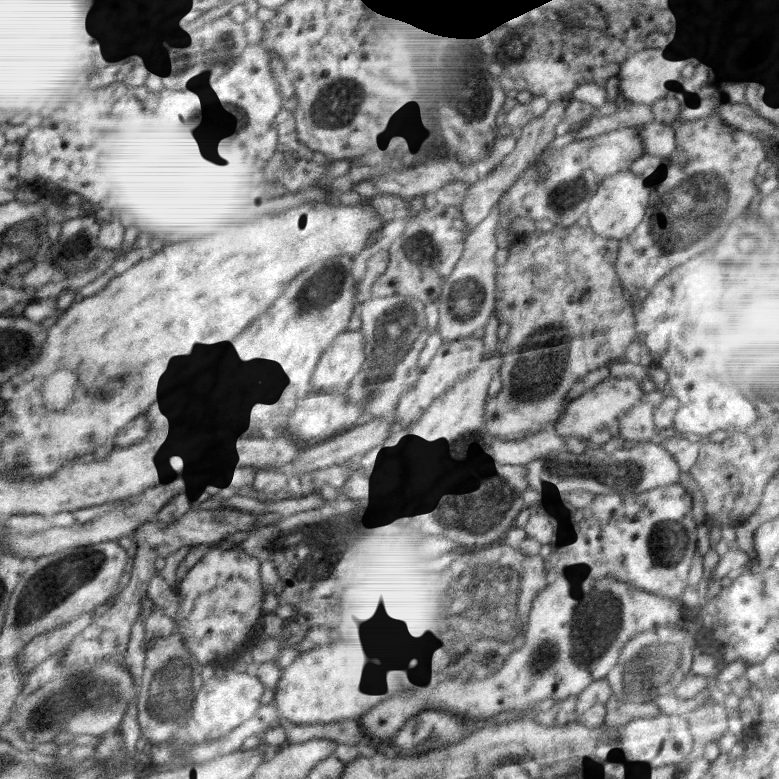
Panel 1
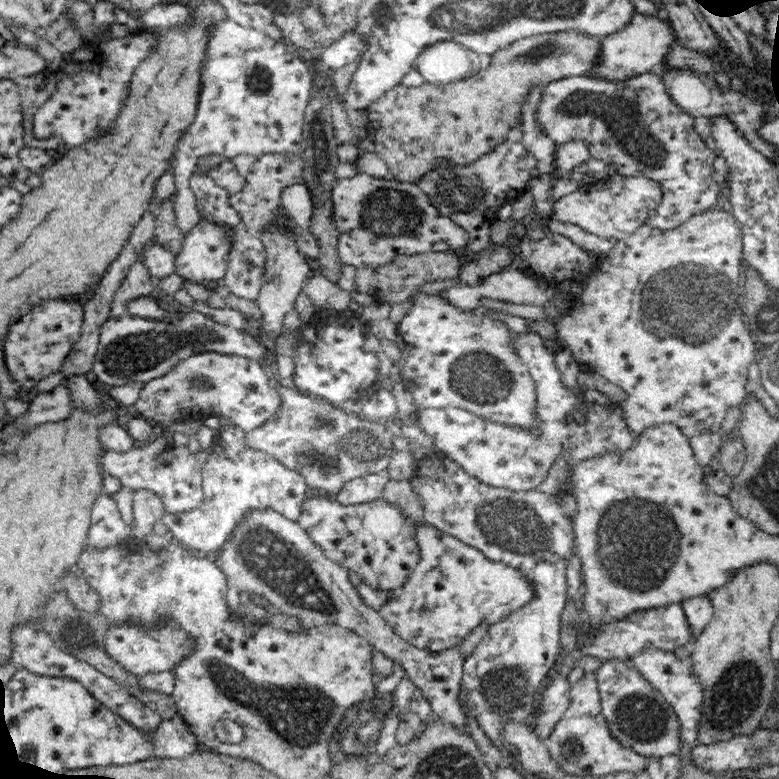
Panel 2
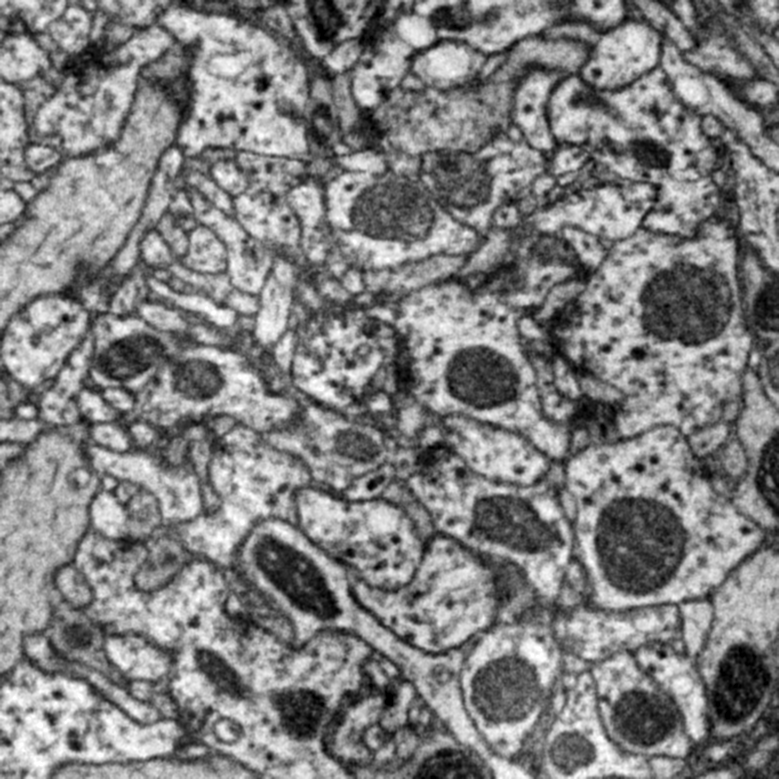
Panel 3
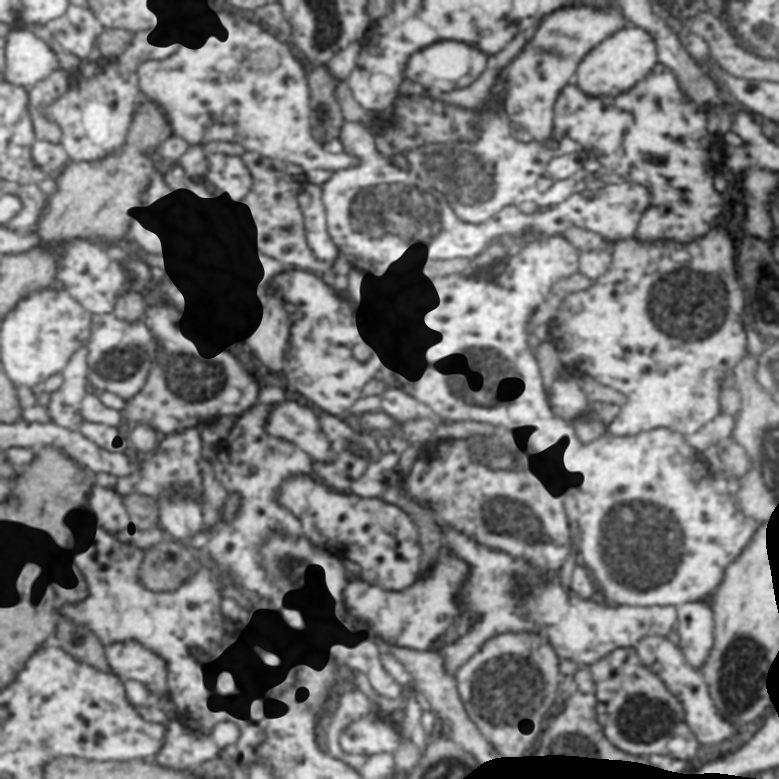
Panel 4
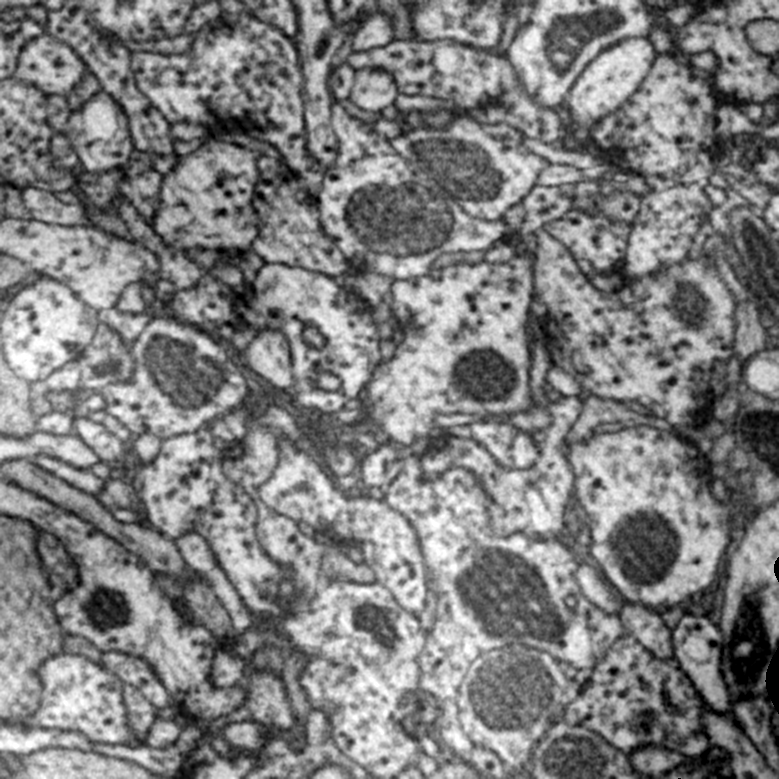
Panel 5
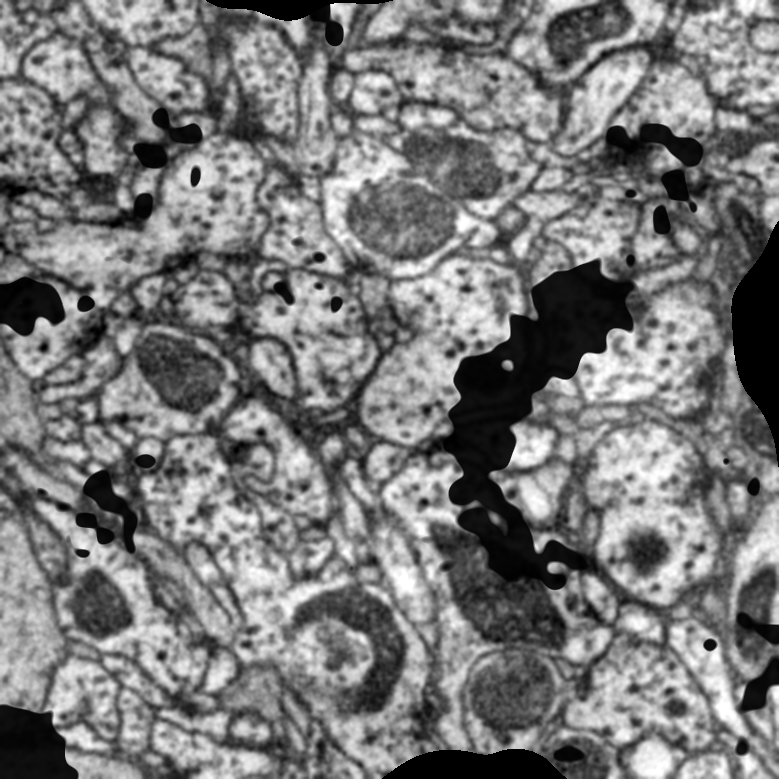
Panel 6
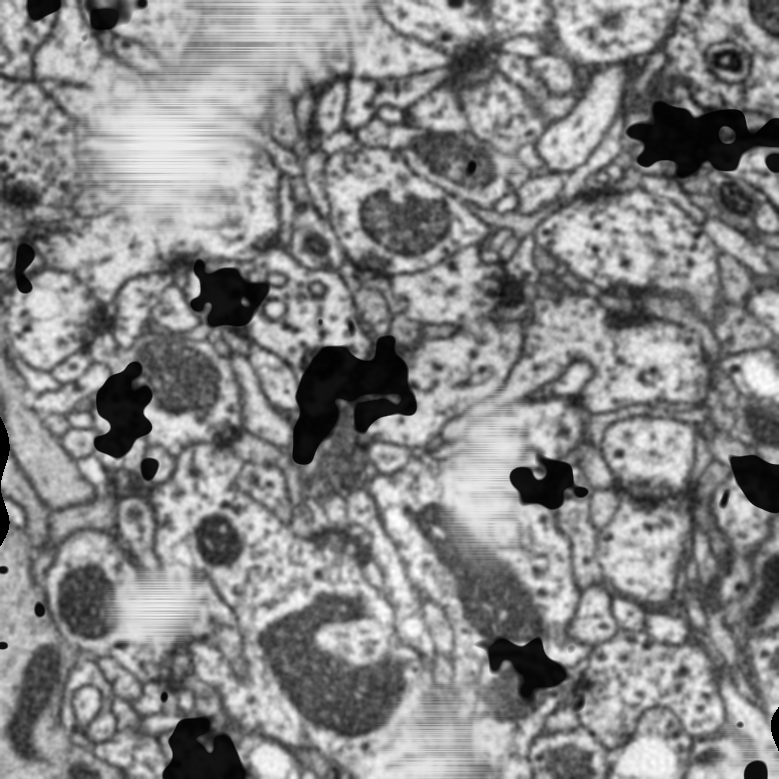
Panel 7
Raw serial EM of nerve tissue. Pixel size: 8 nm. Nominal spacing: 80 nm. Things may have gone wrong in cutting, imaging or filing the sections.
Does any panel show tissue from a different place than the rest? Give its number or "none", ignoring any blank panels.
1

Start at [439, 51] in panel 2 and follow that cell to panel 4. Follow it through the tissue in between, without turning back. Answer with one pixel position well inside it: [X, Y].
[449, 65]

